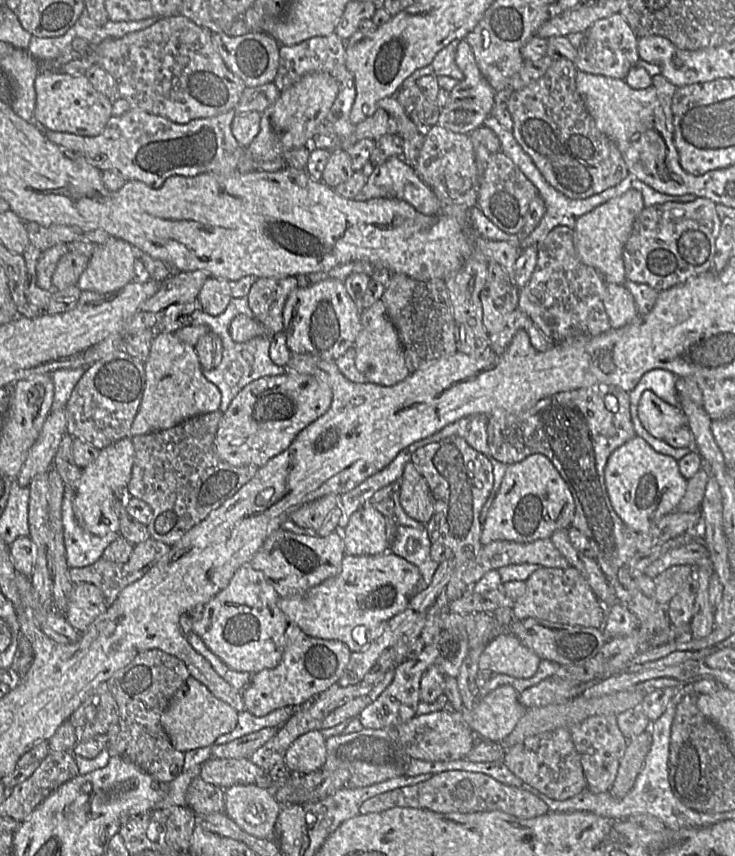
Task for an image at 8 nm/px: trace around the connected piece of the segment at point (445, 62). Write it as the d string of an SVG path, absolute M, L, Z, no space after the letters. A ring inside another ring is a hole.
M455 40L440 50L429 65L415 71L409 76L403 82L401 89L407 88L411 84L415 84L415 82L424 76L448 76L459 81L463 80L463 73L455 62L455 55L460 42L461 40Z

